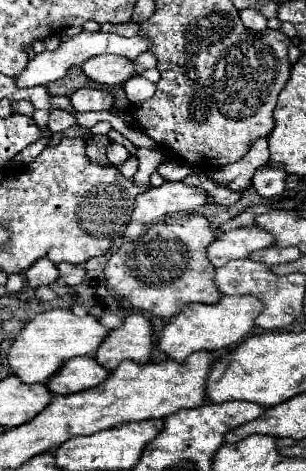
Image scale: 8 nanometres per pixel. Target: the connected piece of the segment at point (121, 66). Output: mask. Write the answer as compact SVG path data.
M97 55L83 65L83 71L89 79L113 87L131 79L135 75L135 65L131 59L119 55Z

